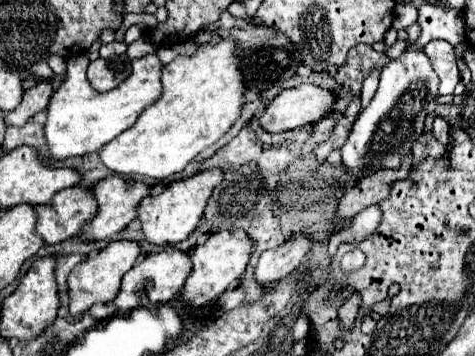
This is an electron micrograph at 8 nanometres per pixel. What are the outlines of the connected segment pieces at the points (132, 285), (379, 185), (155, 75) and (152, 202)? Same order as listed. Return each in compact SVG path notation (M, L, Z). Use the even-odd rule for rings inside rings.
M165 247L163 251L159 251L159 253L155 253L155 255L141 257L141 259L123 275L121 289L119 289L117 297L113 299L113 305L117 307L117 313L131 313L131 311L139 305L137 293L141 293L141 291L147 293L147 297L149 297L149 301L151 301L153 305L171 301L171 299L183 289L183 283L185 283L189 271L191 271L191 259L189 259L189 255L183 253L183 251L171 249L171 247Z
M407 155L403 159L403 167L399 171L381 169L375 175L371 175L367 179L361 179L355 187L351 187L345 193L345 197L339 201L337 219L333 223L333 229L339 231L343 221L355 217L365 207L369 207L373 203L381 203L383 199L387 199L387 195L391 193L391 181L405 179L409 175L409 167L411 167L411 155Z
M155 53L135 59L131 75L119 87L103 95L97 93L93 87L89 87L87 65L89 65L87 55L75 55L67 59L67 77L49 99L47 121L43 129L51 161L83 157L99 151L105 143L109 143L119 133L129 129L137 121L139 113L161 95L159 75L163 65Z
M221 169L201 171L195 177L187 177L187 179L169 183L159 195L145 197L137 205L137 219L141 221L141 231L145 233L145 239L151 245L159 245L159 247L175 245L175 243L187 239L195 231L197 223L201 221L205 203L211 197L211 191L221 183L221 179L223 179Z

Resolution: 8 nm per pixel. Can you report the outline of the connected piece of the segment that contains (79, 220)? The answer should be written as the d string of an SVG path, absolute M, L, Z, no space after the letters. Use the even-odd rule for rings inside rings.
M79 185L59 191L51 203L35 207L35 231L45 243L61 243L79 235L83 223L95 215L97 201L89 189Z

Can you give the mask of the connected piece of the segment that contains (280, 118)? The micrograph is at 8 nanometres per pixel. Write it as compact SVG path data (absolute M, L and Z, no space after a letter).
M299 85L293 89L283 89L263 111L259 123L265 131L279 133L291 131L295 127L303 127L319 121L327 113L331 113L331 103L335 93L315 87L315 85Z

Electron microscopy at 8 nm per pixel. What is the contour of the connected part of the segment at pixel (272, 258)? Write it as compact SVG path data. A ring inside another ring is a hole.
M295 233L279 249L261 253L261 259L255 269L255 281L261 287L265 287L267 283L275 283L287 277L291 271L295 271L301 265L309 247L311 247L311 235Z

